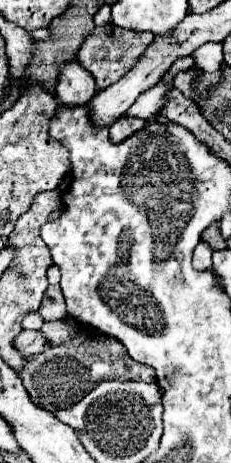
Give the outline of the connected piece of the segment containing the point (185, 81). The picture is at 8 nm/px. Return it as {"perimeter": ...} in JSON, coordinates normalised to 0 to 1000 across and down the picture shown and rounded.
{"perimeter":[[[779,153],[771,162],[762,162],[762,188],[805,205],[805,210],[831,210],[823,201],[831,201],[831,171],[840,171],[840,162],[823,158],[823,153]]]}

